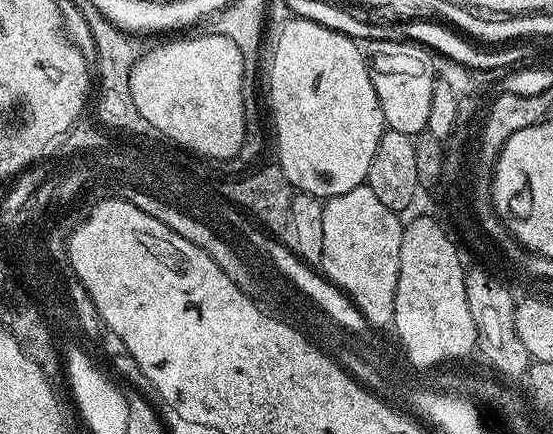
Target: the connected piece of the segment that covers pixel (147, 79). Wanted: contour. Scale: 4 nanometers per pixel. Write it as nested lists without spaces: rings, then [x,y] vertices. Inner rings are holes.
[[[210,34],[211,36],[191,36],[188,40],[181,38],[172,39],[172,48],[159,48],[157,54],[147,56],[143,60],[143,64],[135,67],[136,73],[135,94],[137,108],[142,110],[143,114],[151,120],[154,125],[163,127],[170,136],[183,144],[191,144],[191,149],[199,152],[212,152],[212,154],[230,154],[233,146],[241,148],[243,140],[247,136],[247,127],[245,126],[245,106],[243,105],[243,80],[244,69],[243,59],[241,58],[241,50],[237,50],[234,42],[229,42],[229,38],[218,34]]]

